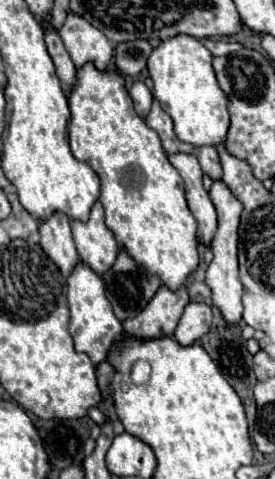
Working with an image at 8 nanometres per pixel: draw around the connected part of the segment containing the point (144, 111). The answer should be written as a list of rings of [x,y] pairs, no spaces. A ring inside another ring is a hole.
[[[135,81],[129,89],[129,97],[133,99],[133,105],[135,105],[135,111],[141,119],[145,119],[149,115],[149,109],[151,109],[151,101],[153,101],[153,95],[151,91],[145,87],[143,81]]]

